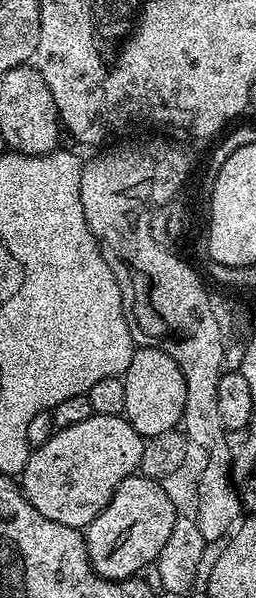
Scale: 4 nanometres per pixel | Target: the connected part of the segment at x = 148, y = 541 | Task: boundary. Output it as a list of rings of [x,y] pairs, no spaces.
[[[139,473],[131,474],[114,492],[110,504],[98,512],[98,516],[84,534],[88,545],[88,559],[98,576],[121,582],[123,578],[135,578],[153,565],[166,545],[174,529],[178,510],[172,498],[154,478],[145,478]]]

